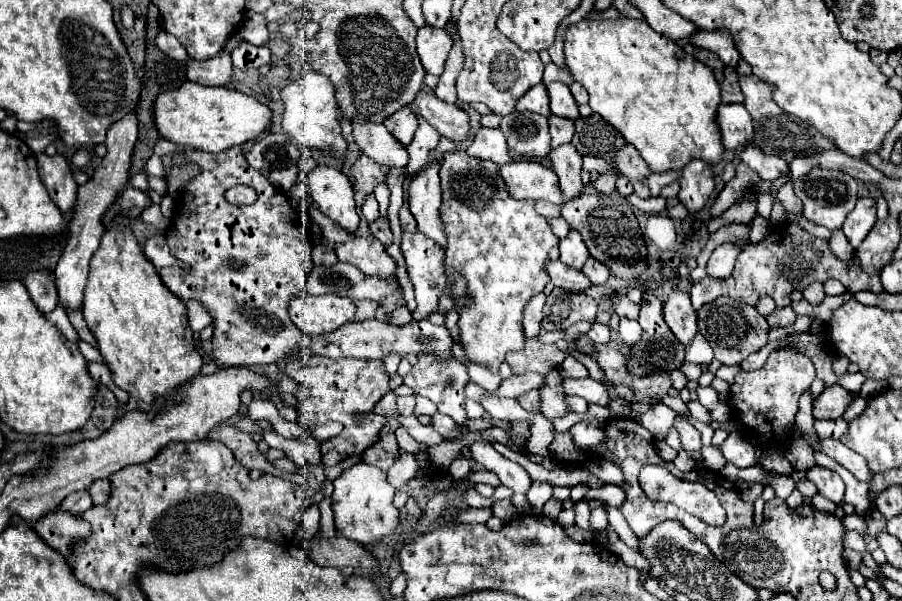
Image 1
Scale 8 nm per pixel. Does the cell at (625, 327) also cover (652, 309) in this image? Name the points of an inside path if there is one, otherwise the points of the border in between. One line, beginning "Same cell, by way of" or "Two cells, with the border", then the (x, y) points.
Two cells, with the border (629, 347), (638, 344), (641, 341), (643, 335), (643, 331), (638, 319)

